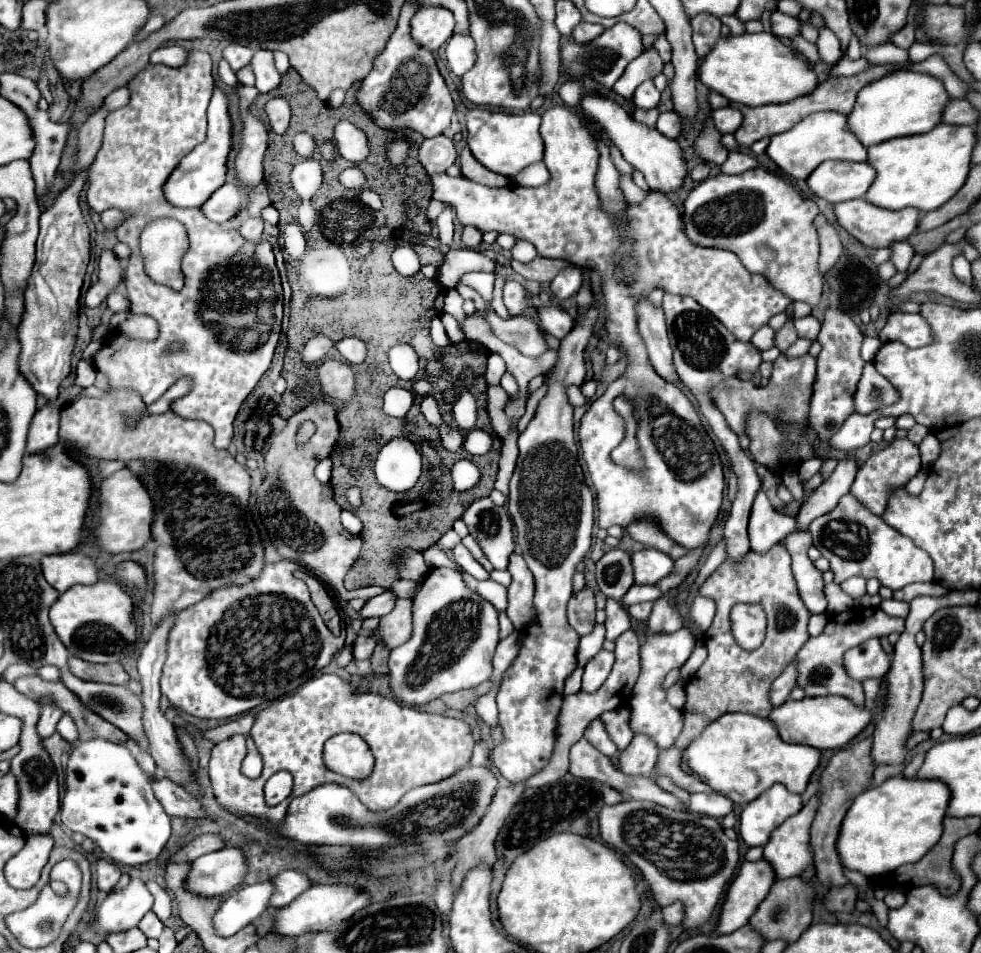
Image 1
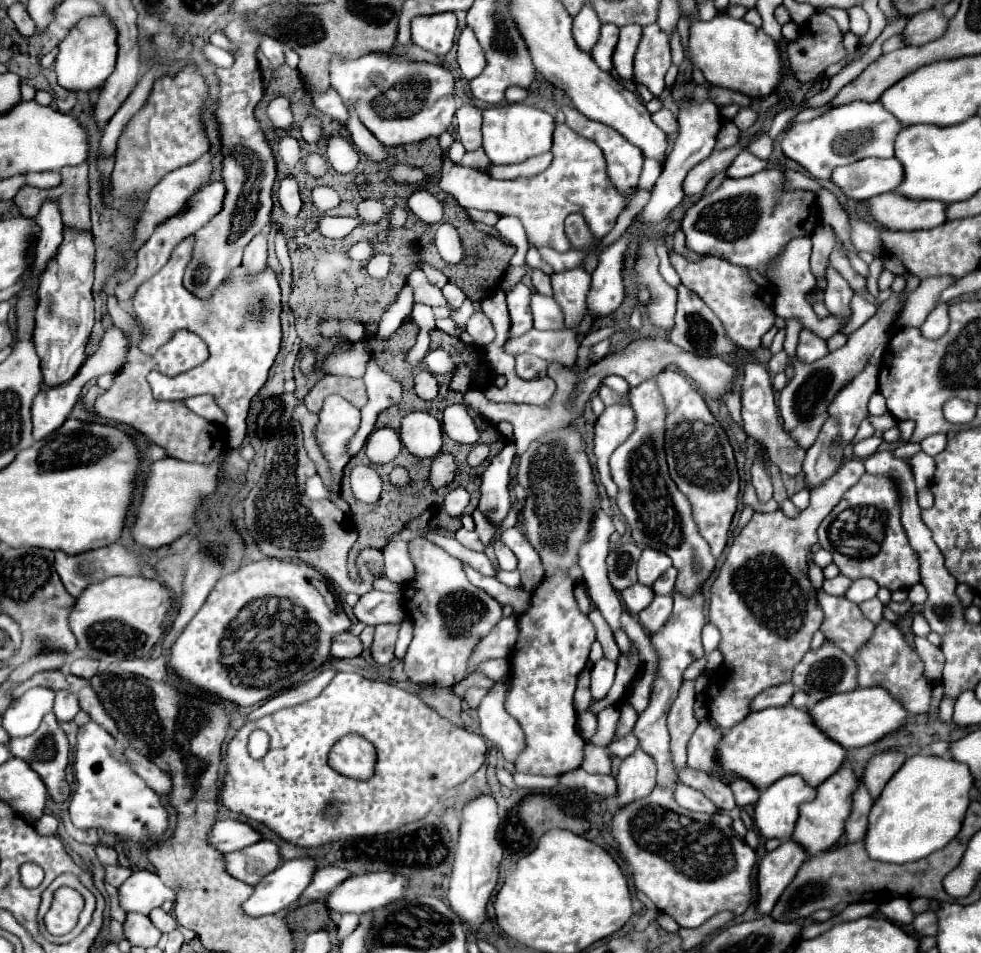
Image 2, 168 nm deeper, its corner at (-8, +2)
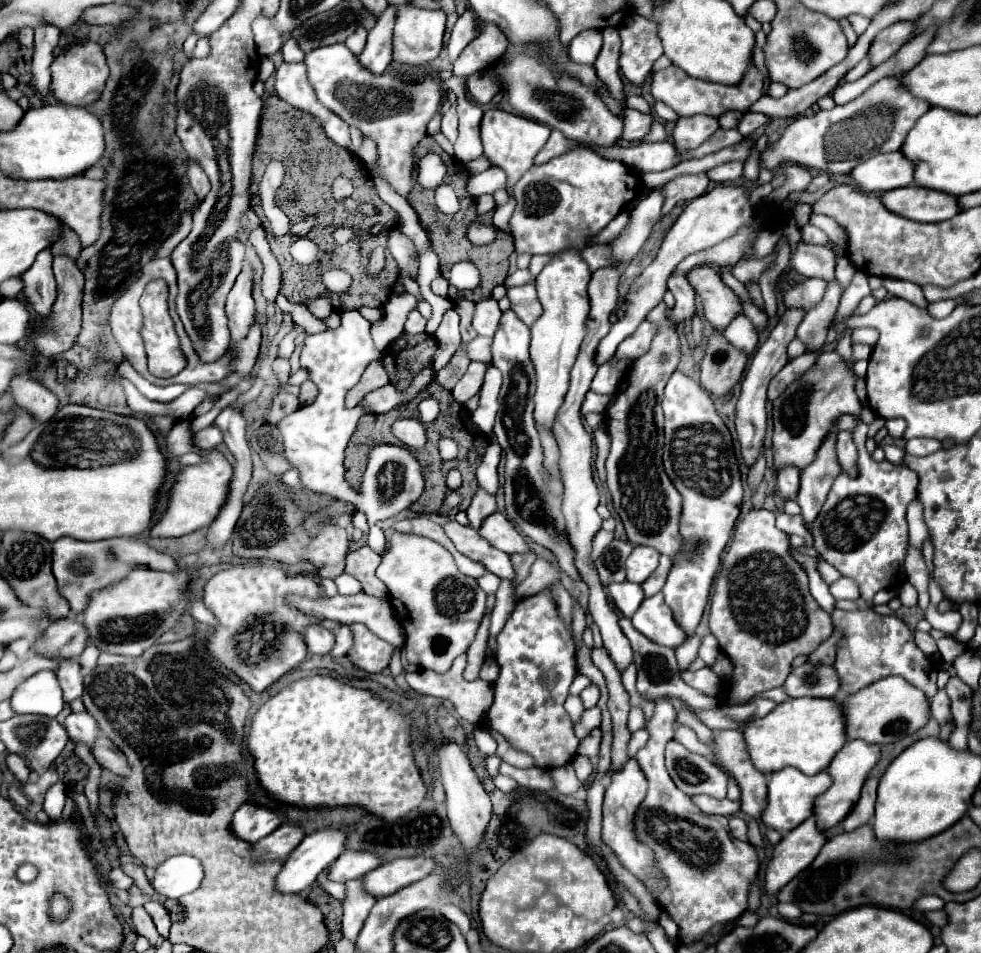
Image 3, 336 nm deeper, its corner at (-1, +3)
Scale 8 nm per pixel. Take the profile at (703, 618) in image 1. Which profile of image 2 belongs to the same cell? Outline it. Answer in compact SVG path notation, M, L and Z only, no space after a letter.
M707 623L705 629L703 629L703 647L705 647L705 653L711 653L719 647L719 641L721 641L721 635L719 631L715 629L715 625Z

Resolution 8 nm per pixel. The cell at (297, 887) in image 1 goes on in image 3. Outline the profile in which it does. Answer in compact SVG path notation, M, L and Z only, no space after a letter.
M346 850L330 866L328 880L348 882L348 880L354 880L354 878L362 878L366 872L374 870L380 864L382 864L382 860L376 854L370 854L370 852L354 852L354 850L350 852L350 850Z

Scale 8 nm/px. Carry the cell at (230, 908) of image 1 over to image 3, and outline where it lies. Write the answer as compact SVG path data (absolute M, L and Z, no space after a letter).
M326 828L304 836L304 840L296 846L296 850L286 858L282 870L276 876L276 892L280 894L300 894L316 884L320 872L324 872L344 850L346 834L342 828Z

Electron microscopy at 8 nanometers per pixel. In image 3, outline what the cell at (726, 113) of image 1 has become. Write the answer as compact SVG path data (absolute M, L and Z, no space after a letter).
M746 112L738 124L738 132L742 136L750 136L754 130L758 130L762 124L768 122L768 116L758 114L758 112Z

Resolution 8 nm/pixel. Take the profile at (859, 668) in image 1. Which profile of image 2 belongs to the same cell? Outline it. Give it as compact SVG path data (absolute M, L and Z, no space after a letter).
M819 589L817 599L825 613L821 631L825 633L827 641L853 657L853 653L867 643L875 625L863 617L859 605L847 601L845 597L835 597Z

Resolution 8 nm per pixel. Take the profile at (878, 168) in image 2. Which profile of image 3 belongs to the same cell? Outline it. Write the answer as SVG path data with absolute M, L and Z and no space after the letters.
M890 152L890 154L878 154L870 160L858 164L850 178L858 184L862 192L886 192L902 186L912 184L914 166L908 158L902 156L902 152Z

